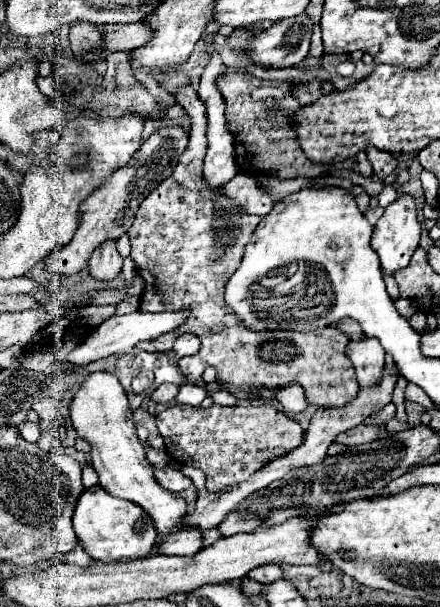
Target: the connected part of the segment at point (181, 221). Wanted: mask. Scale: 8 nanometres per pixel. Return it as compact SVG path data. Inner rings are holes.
M191 85L177 89L171 93L175 103L179 103L191 117L191 137L189 145L185 147L185 153L181 155L177 167L173 169L173 175L165 179L141 205L137 211L137 217L129 229L129 241L131 241L131 259L135 261L135 267L139 269L139 275L145 281L145 289L141 295L139 311L181 311L181 307L189 307L189 319L177 327L177 331L159 335L153 339L155 351L171 351L171 343L183 335L193 333L201 339L201 349L193 357L181 357L179 369L185 375L185 379L191 385L203 385L203 371L207 367L213 367L217 371L217 383L221 383L229 393L233 393L237 399L257 399L257 393L247 393L245 387L281 387L283 383L297 381L305 389L305 397L309 403L317 407L343 407L357 395L357 379L355 371L345 355L345 347L349 343L349 337L333 327L323 327L321 331L307 331L307 333L293 333L293 331L249 331L245 325L239 323L239 319L225 307L223 301L223 287L225 279L237 271L245 245L249 243L255 227L259 225L261 217L249 215L237 207L231 199L223 195L221 189L213 189L203 179L203 159L207 149L207 111L203 101L197 97L195 89Z

